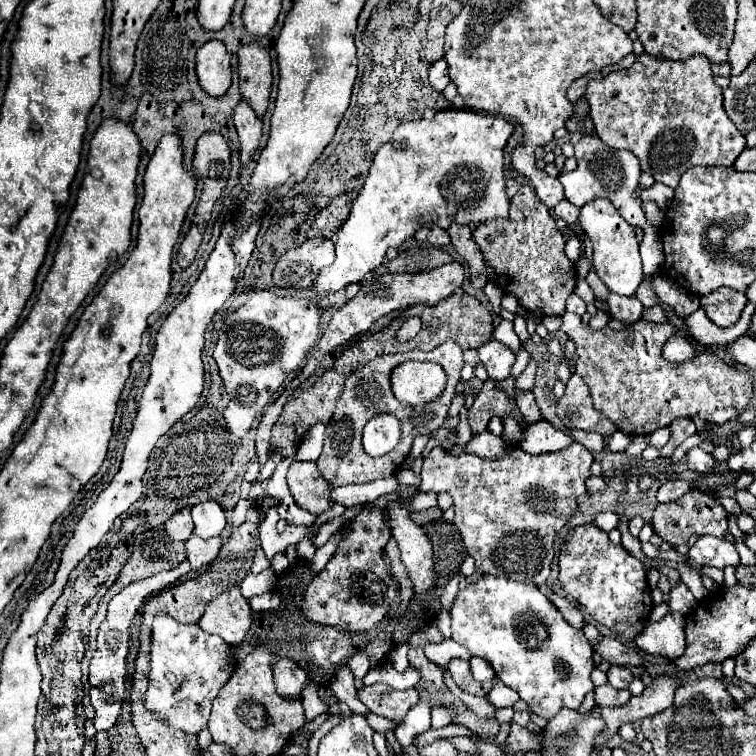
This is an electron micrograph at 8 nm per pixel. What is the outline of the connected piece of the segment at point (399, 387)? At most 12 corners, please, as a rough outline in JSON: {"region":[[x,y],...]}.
{"region":[[403,362],[391,374],[401,404],[427,404],[445,390],[433,362]]}

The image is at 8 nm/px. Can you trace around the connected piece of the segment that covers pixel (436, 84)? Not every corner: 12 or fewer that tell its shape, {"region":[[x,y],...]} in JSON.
{"region":[[445,60],[429,68],[429,82],[435,90],[449,84],[449,68]]}

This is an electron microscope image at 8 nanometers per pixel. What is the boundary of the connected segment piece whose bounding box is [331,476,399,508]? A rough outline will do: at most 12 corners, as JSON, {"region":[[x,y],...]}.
{"region":[[395,476],[371,484],[339,486],[331,500],[347,508],[367,504],[383,494],[393,494]]}

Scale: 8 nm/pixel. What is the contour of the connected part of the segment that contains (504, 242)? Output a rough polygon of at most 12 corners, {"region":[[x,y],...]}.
{"region":[[527,182],[473,238],[539,318],[575,290],[565,236]]}

